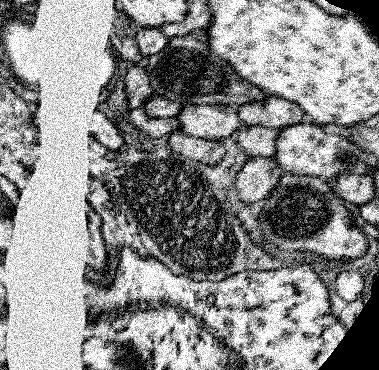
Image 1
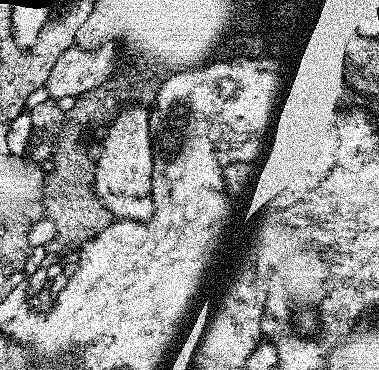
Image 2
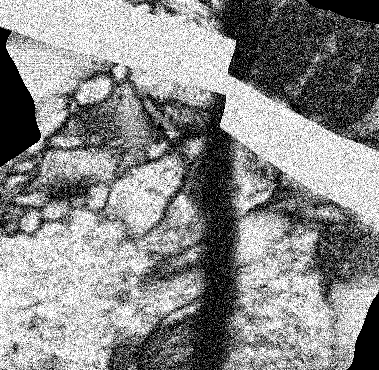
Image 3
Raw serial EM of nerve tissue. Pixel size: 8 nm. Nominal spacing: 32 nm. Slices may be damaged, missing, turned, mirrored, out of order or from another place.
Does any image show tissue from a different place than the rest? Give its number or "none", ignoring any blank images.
1

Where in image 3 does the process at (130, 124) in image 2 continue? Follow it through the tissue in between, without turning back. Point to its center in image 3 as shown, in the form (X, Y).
(139, 197)

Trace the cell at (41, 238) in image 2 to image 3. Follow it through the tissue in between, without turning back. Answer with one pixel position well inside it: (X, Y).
(16, 181)

